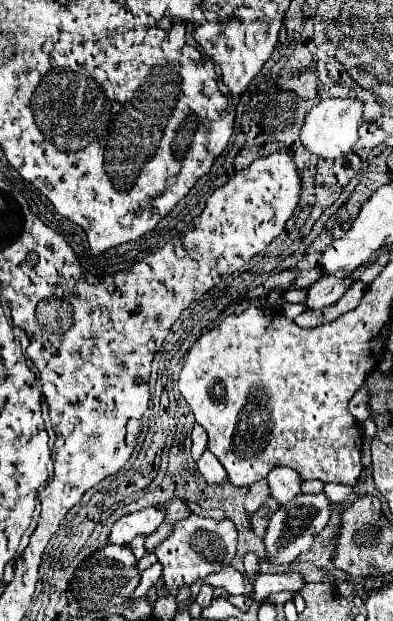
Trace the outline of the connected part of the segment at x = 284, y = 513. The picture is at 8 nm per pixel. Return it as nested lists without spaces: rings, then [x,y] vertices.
[[[302,493],[302,497],[296,497],[294,501],[290,501],[290,505],[282,505],[272,515],[266,537],[264,537],[268,557],[274,563],[292,563],[292,561],[296,561],[300,553],[310,549],[316,535],[326,527],[326,523],[332,517],[332,507],[334,507],[334,503],[326,497],[326,493],[316,493],[316,495]]]

